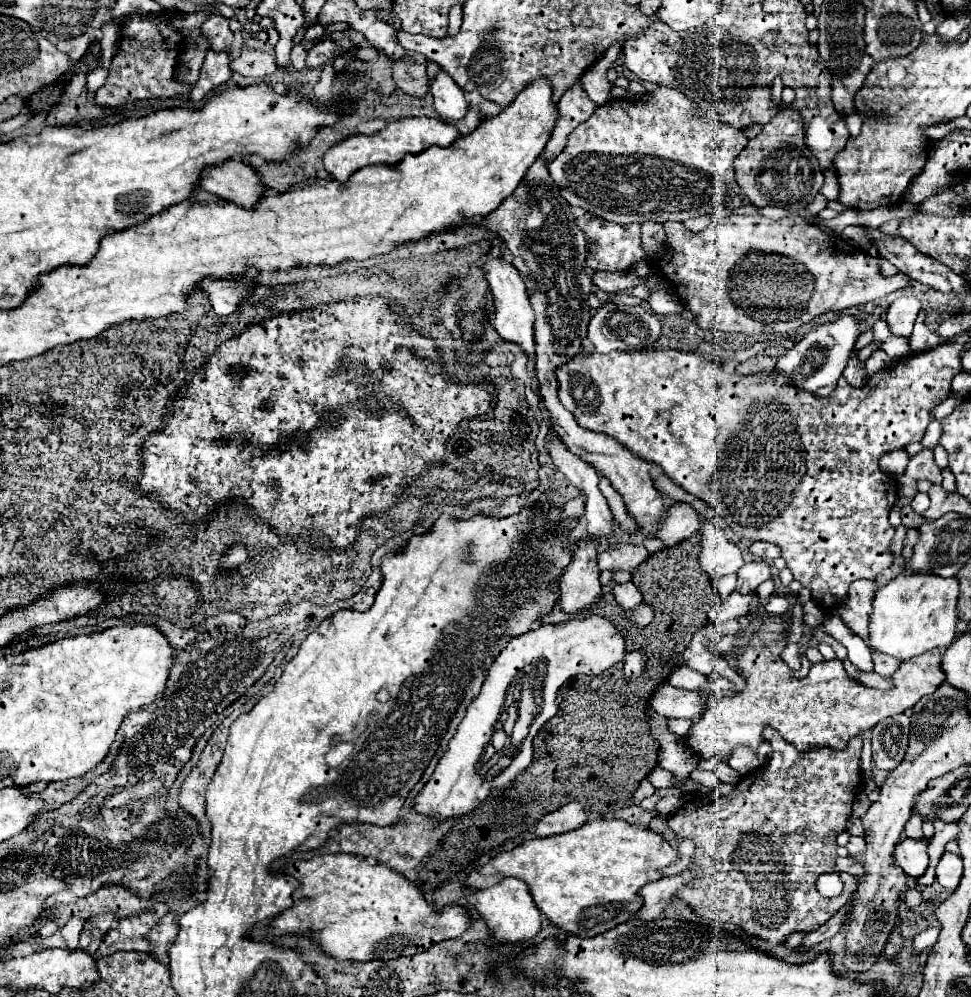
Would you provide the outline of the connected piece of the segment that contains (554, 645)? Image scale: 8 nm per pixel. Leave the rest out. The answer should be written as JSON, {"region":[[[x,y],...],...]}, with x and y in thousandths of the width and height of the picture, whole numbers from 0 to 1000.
{"region":[[[605,618],[600,622],[588,620],[578,626],[559,626],[535,640],[526,640],[504,670],[495,696],[483,706],[471,736],[464,740],[458,758],[452,762],[444,782],[427,800],[427,812],[438,818],[462,820],[489,812],[508,790],[520,790],[537,772],[549,762],[549,740],[574,714],[574,692],[594,676],[615,678],[640,664],[644,658],[644,642],[640,632],[621,618]]]}

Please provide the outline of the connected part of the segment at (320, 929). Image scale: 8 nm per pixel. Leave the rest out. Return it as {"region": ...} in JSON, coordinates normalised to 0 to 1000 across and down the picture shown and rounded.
{"region":[[[333,857],[320,863],[300,863],[296,865],[294,875],[302,877],[310,885],[310,889],[302,895],[302,909],[281,923],[277,935],[281,939],[312,935],[314,939],[326,943],[335,951],[335,955],[345,959],[347,963],[380,965],[390,961],[403,963],[425,959],[440,953],[444,947],[475,939],[485,929],[485,917],[481,911],[471,907],[456,911],[440,907],[436,895],[401,867],[382,867],[378,861],[366,857]]]}

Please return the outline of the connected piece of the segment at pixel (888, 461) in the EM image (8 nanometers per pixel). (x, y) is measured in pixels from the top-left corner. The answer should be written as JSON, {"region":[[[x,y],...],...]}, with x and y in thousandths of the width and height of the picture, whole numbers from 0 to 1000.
{"region":[[[928,449],[928,451],[922,451],[922,453],[916,453],[913,457],[907,459],[907,471],[911,475],[918,475],[918,477],[928,477],[932,467],[936,463],[936,455]]]}

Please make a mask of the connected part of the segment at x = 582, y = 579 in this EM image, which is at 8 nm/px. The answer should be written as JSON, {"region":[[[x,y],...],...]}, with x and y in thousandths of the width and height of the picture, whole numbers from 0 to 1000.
{"region":[[[600,542],[590,554],[588,566],[578,578],[576,608],[582,616],[596,616],[609,610],[619,598],[617,572],[615,572],[615,546]]]}

